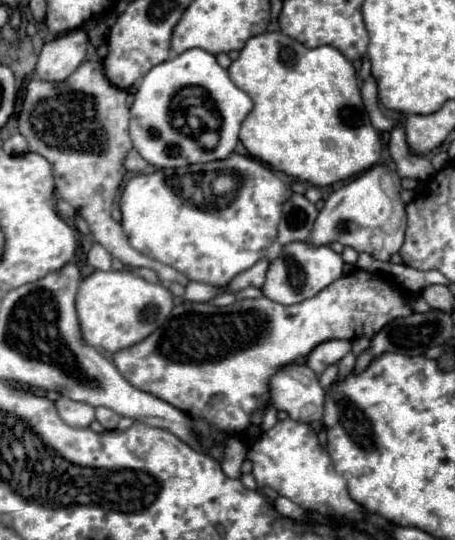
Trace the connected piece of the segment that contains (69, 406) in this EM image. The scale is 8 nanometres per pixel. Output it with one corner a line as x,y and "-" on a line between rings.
60,397
56,401
56,409
58,409
62,421
66,421
70,427
86,429
94,421
94,407
92,405
70,401
68,397

